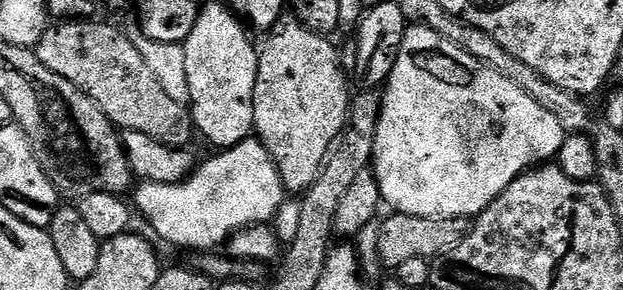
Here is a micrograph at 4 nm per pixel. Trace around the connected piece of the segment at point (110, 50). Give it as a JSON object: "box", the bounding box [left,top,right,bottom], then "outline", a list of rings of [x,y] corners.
{"box":[36,19,194,148],"outline":[[[72,19],[51,24],[44,33],[44,39],[36,47],[40,63],[53,71],[57,78],[70,83],[74,89],[85,91],[86,94],[108,115],[113,124],[121,130],[136,130],[149,138],[156,139],[165,145],[183,148],[194,136],[193,117],[185,104],[175,101],[168,95],[160,79],[146,63],[139,49],[131,41],[129,34],[123,33],[108,23],[92,23]]]}

